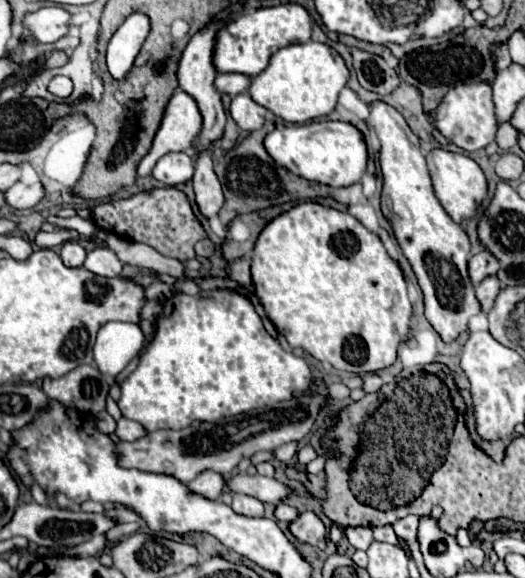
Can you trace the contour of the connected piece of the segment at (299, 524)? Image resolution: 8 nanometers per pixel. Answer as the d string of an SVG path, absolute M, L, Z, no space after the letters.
M300 512L296 516L296 520L290 522L288 528L294 538L298 538L300 542L308 542L312 546L316 546L320 540L324 540L328 536L326 526L314 512Z

